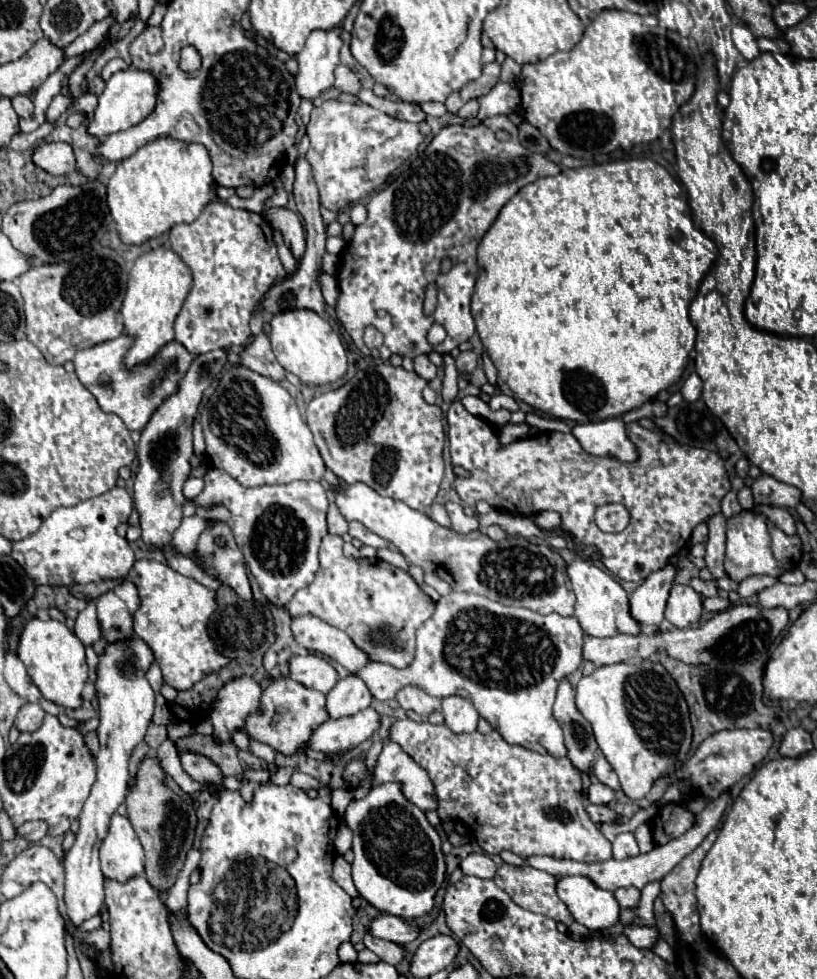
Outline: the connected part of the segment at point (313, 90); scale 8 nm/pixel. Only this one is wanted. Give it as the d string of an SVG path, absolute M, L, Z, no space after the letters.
M341 25L321 31L315 29L303 47L297 53L299 73L295 77L299 95L303 99L317 99L321 97L335 81L333 71L339 65L339 49L343 45L341 39Z

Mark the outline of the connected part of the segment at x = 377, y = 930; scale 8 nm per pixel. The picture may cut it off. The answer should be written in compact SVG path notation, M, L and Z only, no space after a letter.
M381 915L373 921L371 925L371 935L379 937L379 939L387 939L387 941L393 941L393 943L411 943L417 939L419 935L419 929L405 923L403 919L395 917L395 915Z

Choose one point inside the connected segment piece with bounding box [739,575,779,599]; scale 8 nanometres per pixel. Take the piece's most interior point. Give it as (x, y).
(748, 588)

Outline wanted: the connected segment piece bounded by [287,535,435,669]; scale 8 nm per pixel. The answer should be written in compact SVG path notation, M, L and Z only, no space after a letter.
M327 535L319 547L319 561L321 567L313 579L311 585L307 585L305 589L297 591L293 601L287 605L289 613L295 615L303 615L303 613L311 613L319 619L323 619L325 623L345 631L351 641L369 655L371 661L379 661L379 663L387 663L391 667L407 667L411 665L413 657L415 657L415 633L417 629L433 615L435 611L435 603L431 601L429 595L425 595L421 591L421 587L413 581L413 577L405 571L401 571L399 567L393 567L391 563L385 563L381 559L347 559L343 555L343 539L339 535Z

